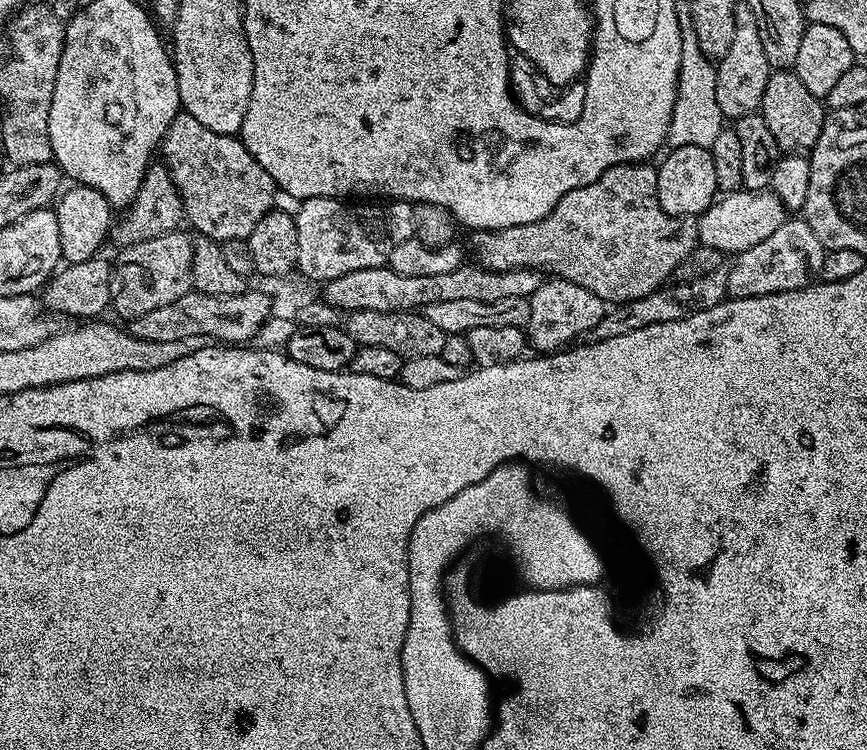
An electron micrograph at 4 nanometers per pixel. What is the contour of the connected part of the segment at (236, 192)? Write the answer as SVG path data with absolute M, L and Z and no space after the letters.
M182 110L168 127L168 133L161 140L158 152L159 155L164 155L163 163L172 175L174 186L182 198L187 223L192 223L199 235L209 236L217 242L247 240L254 226L262 222L265 214L273 211L274 194L278 190L276 183L272 181L270 174L266 174L266 170L262 170L262 166L258 166L254 154L250 154L250 150L246 150L246 146L236 136L206 130L206 126L198 122L198 118Z

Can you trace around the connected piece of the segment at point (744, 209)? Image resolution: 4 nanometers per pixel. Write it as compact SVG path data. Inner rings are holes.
M771 190L730 192L713 200L711 206L698 217L696 225L700 235L699 243L725 254L739 254L770 238L770 234L774 234L774 230L778 230L785 219L786 209Z

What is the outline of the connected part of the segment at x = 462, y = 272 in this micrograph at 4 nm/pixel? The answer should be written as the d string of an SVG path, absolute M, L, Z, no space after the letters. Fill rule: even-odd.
M468 262L461 267L450 270L450 274L426 274L426 278L421 278L398 274L393 268L385 266L383 268L371 268L370 270L354 270L354 274L342 274L342 278L327 281L323 285L322 299L331 308L338 308L344 314L358 310L410 312L422 310L426 306L434 306L434 302L451 302L451 300L465 300L465 298L471 298L474 302L499 302L501 298L528 298L534 294L534 290L538 290L541 282L541 273L536 272L533 268L495 272Z

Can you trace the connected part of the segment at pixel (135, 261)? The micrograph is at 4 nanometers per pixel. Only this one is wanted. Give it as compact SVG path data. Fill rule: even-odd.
M177 230L121 247L114 259L114 312L116 308L123 318L141 316L193 291L192 241L191 235Z

